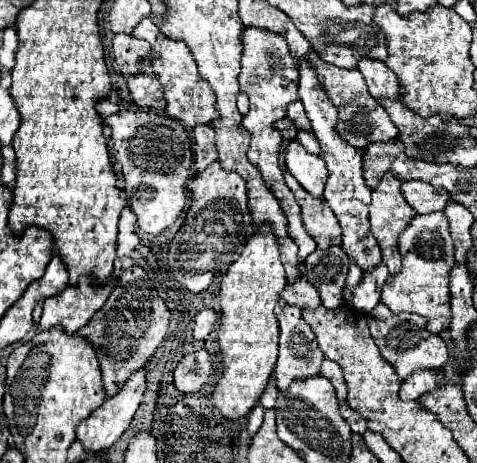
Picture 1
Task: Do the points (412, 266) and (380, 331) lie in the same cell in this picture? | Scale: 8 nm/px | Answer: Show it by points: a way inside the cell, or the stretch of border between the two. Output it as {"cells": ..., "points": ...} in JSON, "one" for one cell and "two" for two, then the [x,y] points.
{"cells":"two","points":[[381,302],[385,303],[394,314],[411,312],[422,315],[427,320],[427,329],[431,333],[440,334]]}

